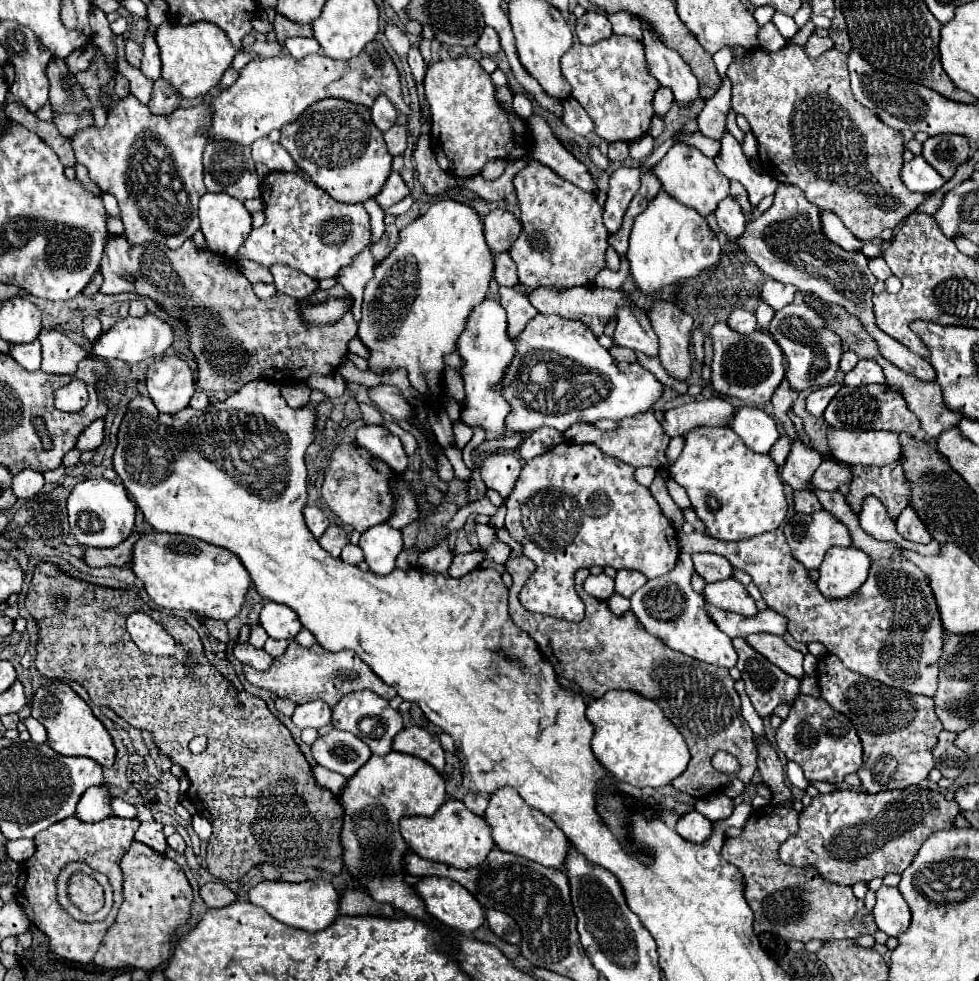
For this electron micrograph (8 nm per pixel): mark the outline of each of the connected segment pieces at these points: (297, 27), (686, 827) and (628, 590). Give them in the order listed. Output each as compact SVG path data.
M276 14L276 18L274 18L274 32L276 32L276 40L280 44L284 44L284 40L290 36L312 36L310 24L290 22L288 18L284 18L280 14Z
M694 810L694 812L684 814L678 820L676 832L690 842L704 842L712 834L712 824L710 824L710 820L706 820L706 816L702 816L700 812Z
M620 570L618 576L614 578L614 592L618 592L624 598L630 598L638 588L642 588L646 584L646 576L636 572L636 570Z

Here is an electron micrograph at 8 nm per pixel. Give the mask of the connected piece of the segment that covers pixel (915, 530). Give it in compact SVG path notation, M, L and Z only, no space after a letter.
M910 506L896 518L896 530L904 540L910 540L914 544L928 544L932 540L924 524L918 520L914 508Z

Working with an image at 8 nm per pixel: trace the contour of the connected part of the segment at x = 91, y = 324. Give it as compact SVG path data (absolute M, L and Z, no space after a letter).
M86 316L84 318L84 336L88 340L94 340L96 336L100 336L102 332L102 326L100 326L100 320L96 316Z

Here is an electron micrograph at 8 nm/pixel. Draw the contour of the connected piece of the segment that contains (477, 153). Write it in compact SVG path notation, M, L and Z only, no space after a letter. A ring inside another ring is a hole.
M444 56L440 62L430 64L426 70L424 78L424 88L426 88L426 100L430 104L430 114L432 114L432 150L436 154L436 160L442 170L454 176L474 176L480 174L486 162L504 158L504 160L514 160L522 158L530 152L530 138L528 138L528 126L526 120L522 120L516 114L510 114L502 110L496 100L494 100L494 84L490 80L490 74L482 70L478 60L470 58L458 58L452 60Z

